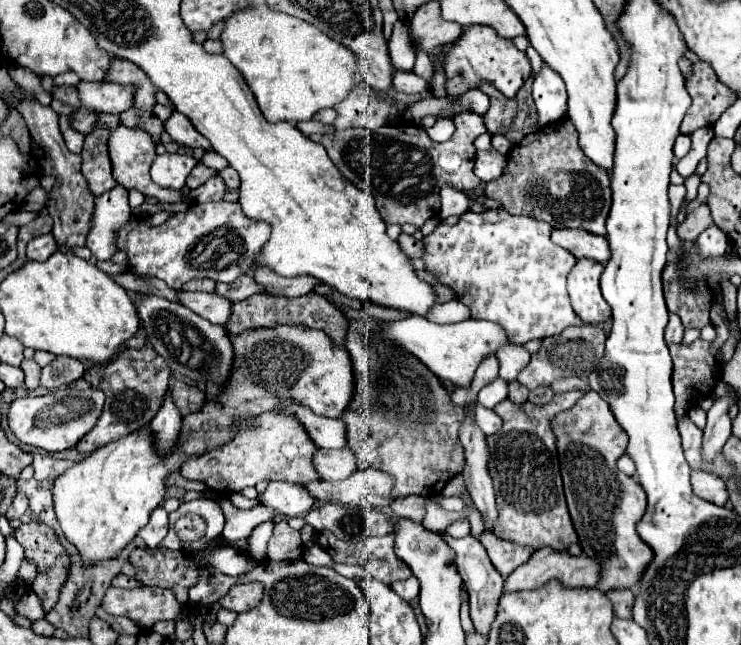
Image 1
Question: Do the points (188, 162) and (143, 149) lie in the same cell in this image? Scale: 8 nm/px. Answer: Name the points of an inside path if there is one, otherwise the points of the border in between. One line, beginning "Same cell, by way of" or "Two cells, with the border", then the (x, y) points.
Two cells, with the border (158, 156), (155, 158), (155, 161), (152, 163), (150, 169), (151, 178), (157, 184), (159, 184), (159, 186), (162, 186), (163, 188), (181, 191)

